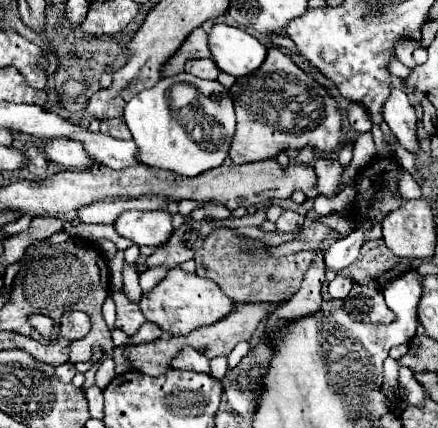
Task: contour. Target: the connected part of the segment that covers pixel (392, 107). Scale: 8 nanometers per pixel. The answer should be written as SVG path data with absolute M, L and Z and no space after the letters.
M393 87L391 95L385 99L383 119L407 151L417 153L421 149L417 143L417 137L415 137L417 115L415 115L415 111L413 111L413 107L401 87Z

